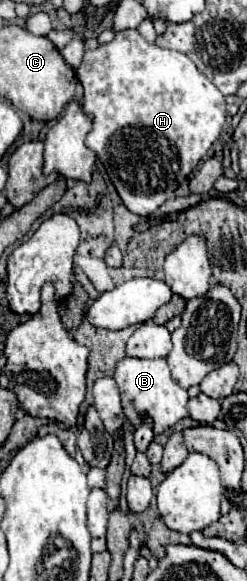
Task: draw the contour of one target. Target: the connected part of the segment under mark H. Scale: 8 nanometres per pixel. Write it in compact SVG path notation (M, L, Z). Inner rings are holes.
M123 30L111 42L87 50L77 68L77 78L85 88L83 110L93 116L93 128L85 140L87 146L95 150L105 164L123 204L133 214L151 216L165 200L175 196L179 184L197 168L199 160L219 138L227 118L223 94L203 78L187 54L159 48L147 42L137 30Z

